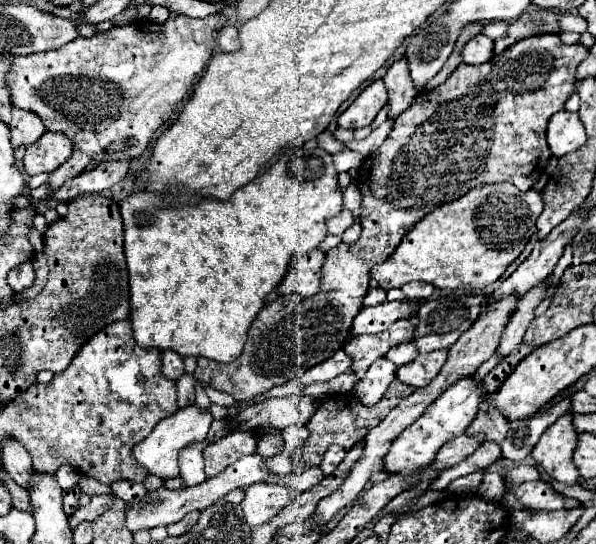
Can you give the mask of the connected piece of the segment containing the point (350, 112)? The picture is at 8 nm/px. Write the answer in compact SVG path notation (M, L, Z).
M381 79L373 81L369 87L365 87L359 97L339 115L337 125L339 127L363 127L373 123L375 115L379 113L379 109L387 103L387 91Z

